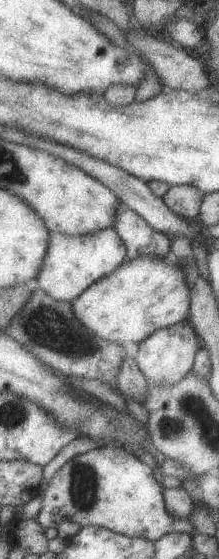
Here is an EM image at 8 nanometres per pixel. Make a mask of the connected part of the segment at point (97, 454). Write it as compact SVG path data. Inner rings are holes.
M110 445L92 449L66 462L49 481L42 499L43 506L36 520L44 528L58 528L67 519L81 528L107 528L126 536L147 538L154 543L175 532L197 534L190 521L169 513L165 489L158 483L154 469L132 452Z

